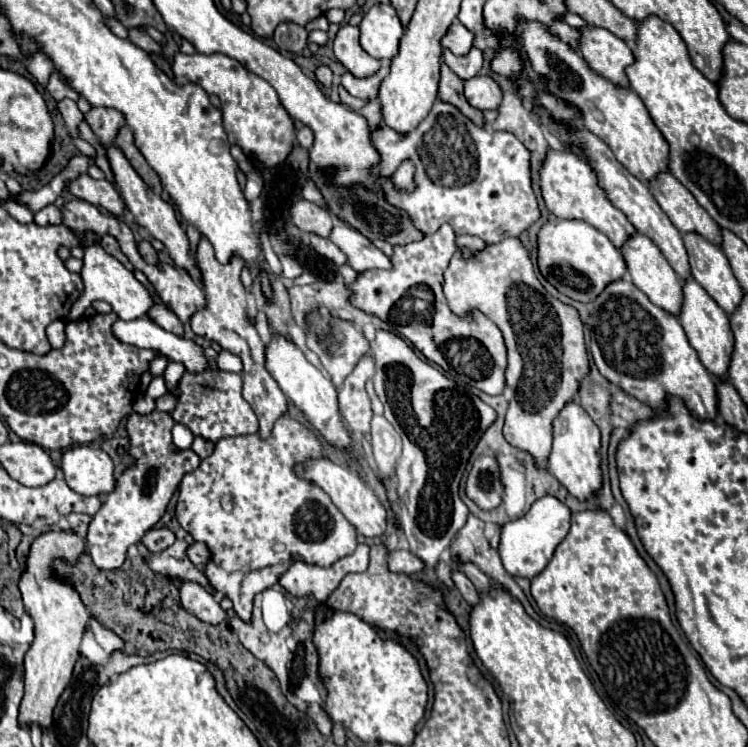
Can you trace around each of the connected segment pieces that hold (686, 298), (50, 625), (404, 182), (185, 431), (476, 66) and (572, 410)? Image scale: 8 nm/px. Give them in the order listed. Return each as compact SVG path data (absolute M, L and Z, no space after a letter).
M693 277L683 281L683 305L679 311L679 321L689 337L691 347L699 353L701 363L711 373L723 373L723 377L727 377L727 353L731 353L731 329L727 325L727 313Z
M45 531L41 533L29 549L25 559L25 571L21 573L19 591L27 613L35 621L35 641L25 655L25 697L21 703L21 725L39 723L41 729L51 727L53 709L59 695L71 681L73 665L79 655L79 643L83 631L89 625L87 607L81 603L75 585L55 577L55 561L75 565L83 553L83 539L67 531Z
M405 161L405 163L399 167L399 171L395 173L393 181L395 181L395 185L401 187L401 189L411 189L411 185L413 185L413 175L415 175L415 167L411 165L411 161Z
M175 423L175 427L173 427L174 445L181 450L186 449L186 436L194 436L194 435L187 427L181 425L181 423Z
M449 49L443 51L447 65L461 77L461 79L471 79L479 73L481 63L483 63L483 55L479 49L471 49L467 55L453 55Z
M569 401L553 421L553 445L549 453L547 467L559 479L561 485L567 487L571 495L577 499L587 499L601 487L601 469L597 449L601 445L599 429L591 421L591 417L581 409L579 403Z

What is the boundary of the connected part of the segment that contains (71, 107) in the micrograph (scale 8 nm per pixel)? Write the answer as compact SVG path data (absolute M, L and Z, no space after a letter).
M63 99L63 101L59 101L59 111L61 111L63 119L65 119L69 135L79 137L79 123L83 121L83 113L79 111L77 103L71 101L71 99Z

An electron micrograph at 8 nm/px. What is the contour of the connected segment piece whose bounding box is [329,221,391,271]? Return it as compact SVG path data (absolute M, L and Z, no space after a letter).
M335 221L329 239L347 255L347 263L355 271L367 271L367 269L389 269L391 261L387 255L383 255L367 237L363 237L359 231L347 227L341 221Z

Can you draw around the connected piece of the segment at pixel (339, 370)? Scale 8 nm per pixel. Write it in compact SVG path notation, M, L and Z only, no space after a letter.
M321 311L317 315L309 315L309 333L307 333L307 347L311 351L317 353L321 367L329 373L331 381L339 387L343 383L343 379L351 373L351 369L355 369L359 357L363 353L369 351L369 343L363 337L363 333L359 329L355 329L349 321L337 317L335 313L329 311Z

